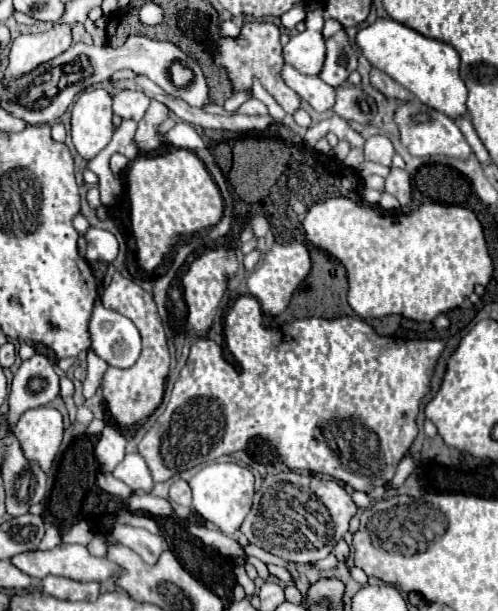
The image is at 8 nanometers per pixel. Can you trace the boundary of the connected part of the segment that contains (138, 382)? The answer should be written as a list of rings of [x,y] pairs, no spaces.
[[[114,273],[110,285],[104,289],[102,303],[106,309],[114,309],[126,315],[130,321],[134,321],[134,325],[138,327],[142,335],[140,359],[128,369],[108,367],[108,371],[102,377],[102,393],[104,393],[104,401],[106,401],[106,409],[110,417],[120,427],[132,427],[138,421],[150,417],[164,397],[164,385],[166,385],[168,367],[170,367],[170,351],[166,343],[166,333],[164,333],[162,319],[156,311],[156,305],[152,301],[152,295],[144,291],[142,287],[138,287],[134,281],[124,279],[120,273]]]

